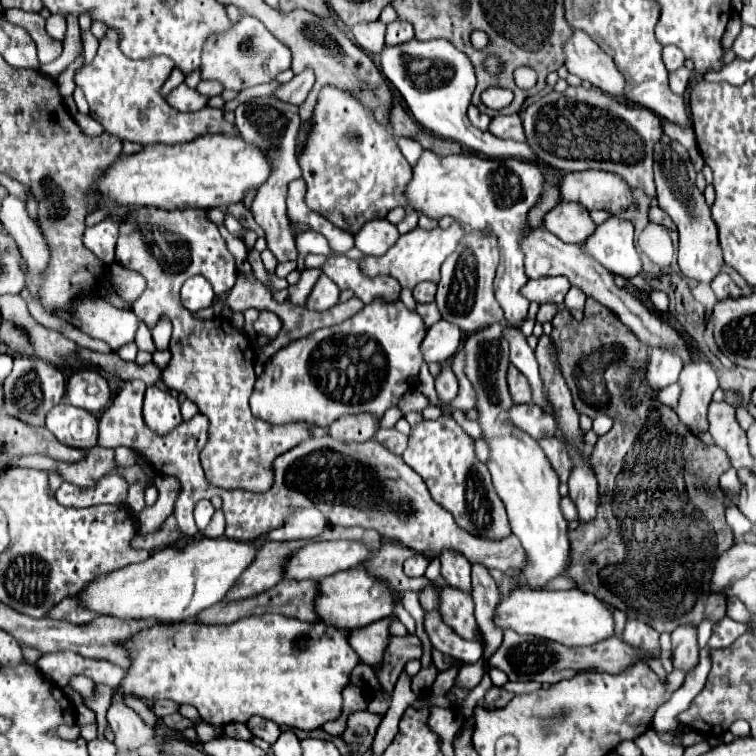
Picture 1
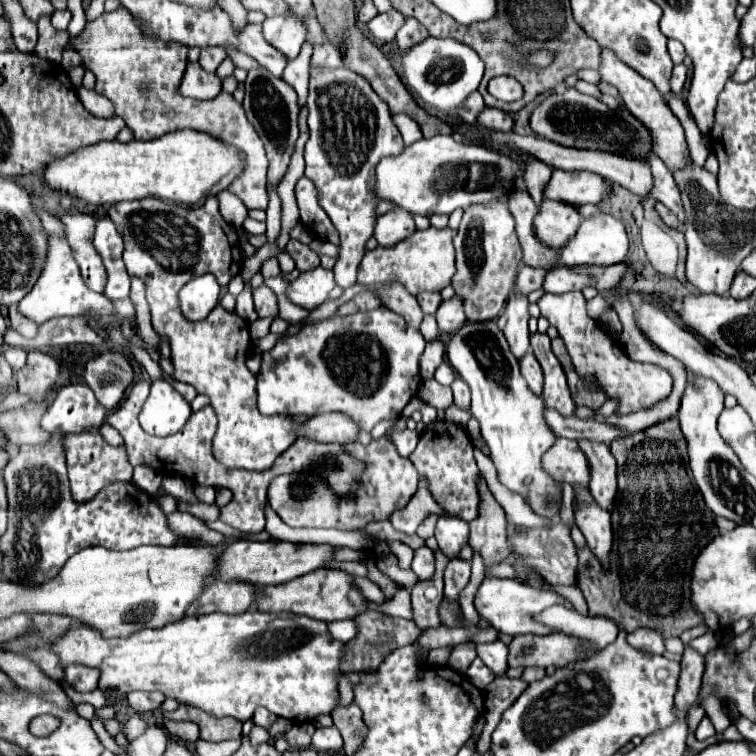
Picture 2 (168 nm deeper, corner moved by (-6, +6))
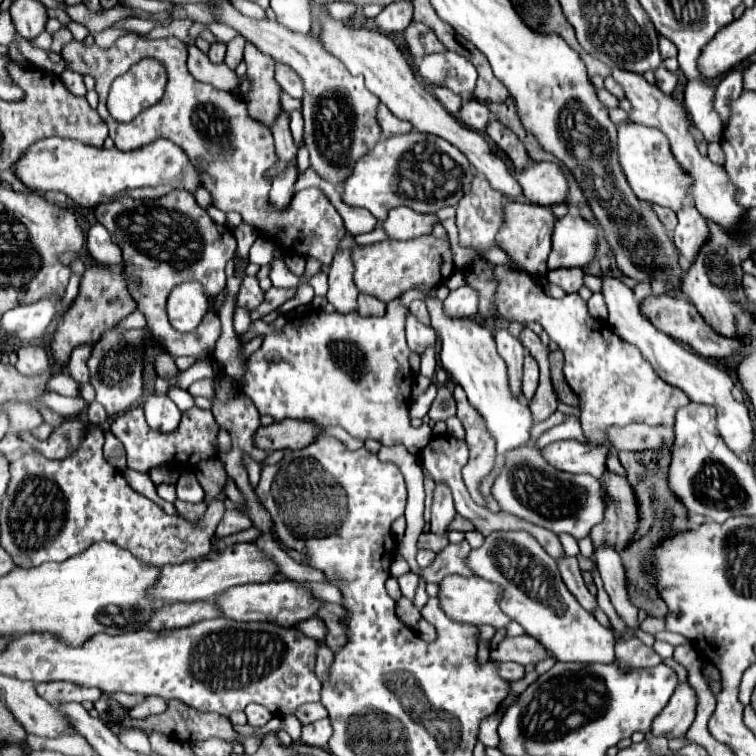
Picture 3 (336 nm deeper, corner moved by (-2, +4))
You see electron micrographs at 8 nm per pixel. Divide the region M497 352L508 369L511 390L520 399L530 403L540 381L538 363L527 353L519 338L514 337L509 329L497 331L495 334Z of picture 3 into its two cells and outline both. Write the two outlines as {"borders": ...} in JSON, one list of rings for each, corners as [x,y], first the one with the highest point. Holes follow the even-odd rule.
{"borders":[[[[509,329],[497,331],[494,337],[497,352],[499,356],[502,357],[502,361],[506,363],[508,369],[511,390],[513,390],[514,394],[518,395],[520,399],[523,399],[521,378],[523,376],[525,353],[527,353],[525,346],[522,345],[519,338],[514,337],[511,332],[509,332]]],[[[525,353],[523,363],[523,376],[521,378],[521,391],[523,400],[530,403],[530,399],[534,396],[540,381],[540,369],[538,363],[531,358],[530,353]]]]}

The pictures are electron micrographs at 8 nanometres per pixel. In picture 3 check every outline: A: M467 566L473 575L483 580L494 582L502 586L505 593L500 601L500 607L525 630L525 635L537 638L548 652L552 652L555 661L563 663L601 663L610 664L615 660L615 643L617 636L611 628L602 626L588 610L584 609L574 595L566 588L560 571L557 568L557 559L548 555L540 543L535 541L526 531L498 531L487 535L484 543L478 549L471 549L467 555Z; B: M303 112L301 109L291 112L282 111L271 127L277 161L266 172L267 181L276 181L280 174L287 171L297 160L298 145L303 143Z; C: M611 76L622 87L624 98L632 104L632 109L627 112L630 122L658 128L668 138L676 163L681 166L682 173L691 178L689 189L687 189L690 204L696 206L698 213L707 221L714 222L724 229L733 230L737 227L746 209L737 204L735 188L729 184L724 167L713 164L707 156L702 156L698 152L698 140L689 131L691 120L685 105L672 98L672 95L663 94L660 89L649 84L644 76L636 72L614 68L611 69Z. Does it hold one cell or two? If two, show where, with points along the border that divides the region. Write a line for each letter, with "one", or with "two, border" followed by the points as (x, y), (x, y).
A: one
B: two, border (288, 113), (288, 127), (293, 141), (297, 145)
C: one

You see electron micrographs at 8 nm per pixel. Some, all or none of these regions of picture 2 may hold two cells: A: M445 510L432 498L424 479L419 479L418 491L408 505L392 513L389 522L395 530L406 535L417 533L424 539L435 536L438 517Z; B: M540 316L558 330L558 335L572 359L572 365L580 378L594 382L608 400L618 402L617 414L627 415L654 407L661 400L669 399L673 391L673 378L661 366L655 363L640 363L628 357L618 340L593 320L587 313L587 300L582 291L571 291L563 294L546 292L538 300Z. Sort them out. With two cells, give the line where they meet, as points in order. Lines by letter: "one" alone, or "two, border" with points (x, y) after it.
A: two, border (438, 516), (430, 513), (417, 526), (417, 532)
B: one

